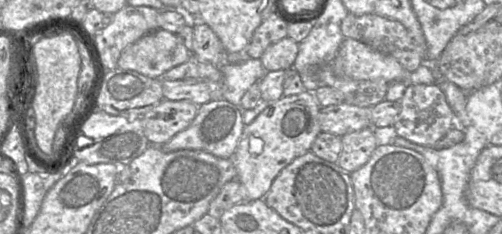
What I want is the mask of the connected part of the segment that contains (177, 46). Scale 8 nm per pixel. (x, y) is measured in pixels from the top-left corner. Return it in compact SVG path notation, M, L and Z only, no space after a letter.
M157 29L125 48L117 65L150 78L162 78L165 72L190 57L191 52L174 33Z

